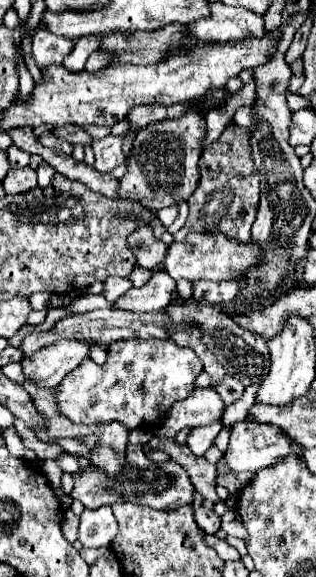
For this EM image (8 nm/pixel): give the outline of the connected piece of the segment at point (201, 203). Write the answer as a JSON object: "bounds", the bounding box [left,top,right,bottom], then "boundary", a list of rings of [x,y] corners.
{"bounds":[175,125,259,243],"boundary":[[[255,125],[251,129],[225,129],[221,133],[221,137],[207,145],[201,153],[199,159],[199,171],[201,171],[201,179],[199,179],[199,187],[195,189],[195,193],[189,197],[189,219],[185,223],[185,227],[175,233],[175,239],[181,241],[185,237],[185,231],[209,231],[209,233],[227,233],[227,237],[235,239],[235,241],[243,241],[247,243],[251,239],[251,223],[255,221],[255,213],[257,213],[257,203],[259,203],[259,173],[255,173],[255,165],[253,165],[253,157],[251,157],[251,145],[249,145],[249,135],[255,131]]]}

